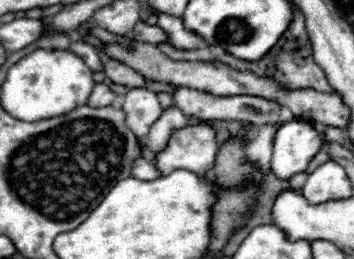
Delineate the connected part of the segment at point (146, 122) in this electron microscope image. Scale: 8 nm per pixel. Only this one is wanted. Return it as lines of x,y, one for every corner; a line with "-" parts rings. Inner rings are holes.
129,88
125,92
121,110
125,112
125,124
127,124
127,128
137,138
145,138
149,128
151,128
151,124
163,112
155,92
147,90
147,88

